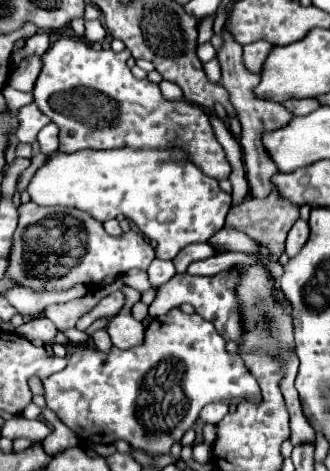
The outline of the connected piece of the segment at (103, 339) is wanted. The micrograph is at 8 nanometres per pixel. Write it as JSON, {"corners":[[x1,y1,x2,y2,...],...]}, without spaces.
{"corners":[[96,330,96,332,92,334,92,340,94,340,94,344,96,344,98,350,102,350,102,352,106,352,106,354,112,350,112,342,110,342,110,336,108,336,106,330]]}

